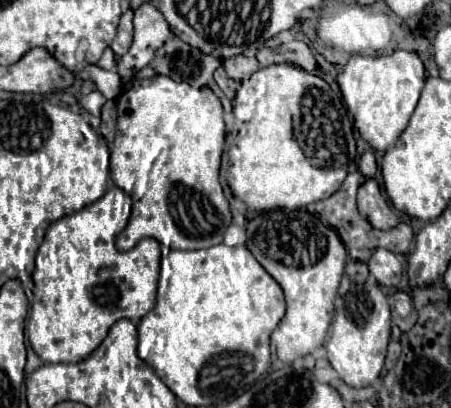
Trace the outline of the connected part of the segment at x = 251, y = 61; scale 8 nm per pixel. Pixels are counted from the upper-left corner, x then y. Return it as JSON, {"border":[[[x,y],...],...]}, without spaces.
{"border":[[[246,56],[226,58],[226,60],[222,62],[222,66],[224,66],[224,70],[226,70],[228,78],[238,80],[238,82],[242,82],[242,80],[250,78],[250,76],[260,68],[260,66],[258,66],[258,62],[256,62],[256,58],[246,58]]]}

